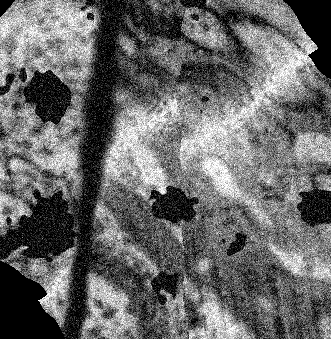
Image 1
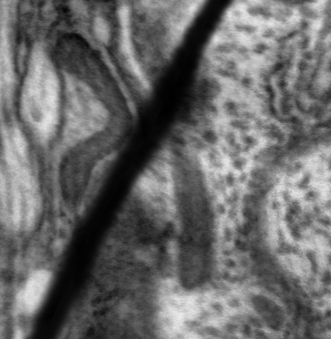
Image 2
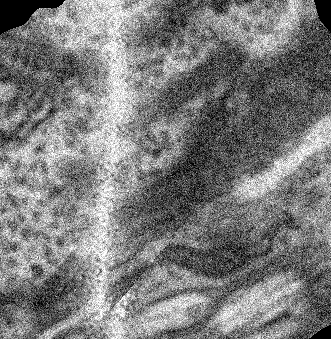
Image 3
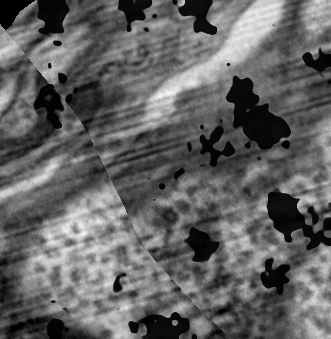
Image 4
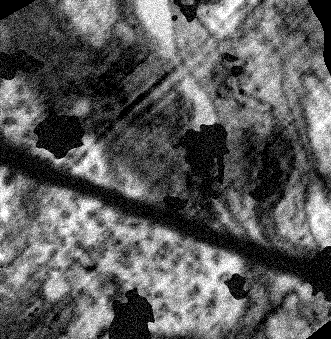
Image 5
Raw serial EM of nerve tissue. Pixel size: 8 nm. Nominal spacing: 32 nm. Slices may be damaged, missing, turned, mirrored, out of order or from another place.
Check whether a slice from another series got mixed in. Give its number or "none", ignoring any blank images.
none

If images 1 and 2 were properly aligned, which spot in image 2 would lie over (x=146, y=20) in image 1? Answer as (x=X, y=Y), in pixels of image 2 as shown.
(x=119, y=118)

